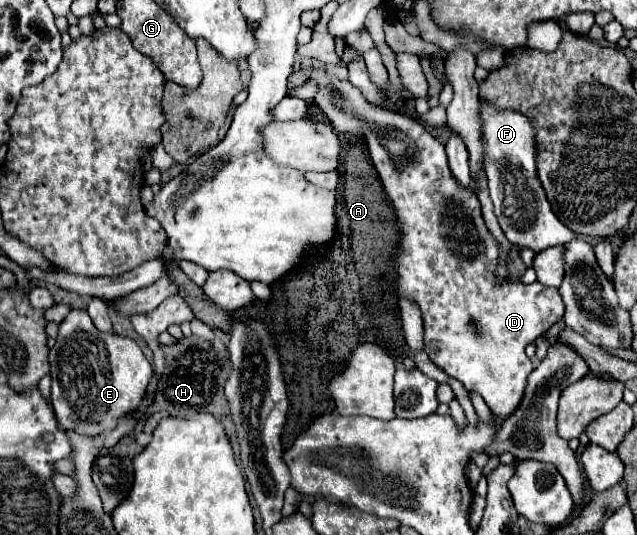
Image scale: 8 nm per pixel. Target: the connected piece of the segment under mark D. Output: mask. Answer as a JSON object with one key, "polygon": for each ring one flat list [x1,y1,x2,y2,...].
{"polygon":[[312,67,308,81,318,81,320,89,312,103,330,119,330,125,340,135,356,135,364,141,368,155,378,171,378,177,394,203,400,221,400,251,398,251,398,293,418,303,422,311,424,327,424,347,430,359,442,367,450,377,456,377,468,391,476,391,488,403,498,419,510,417,524,397,526,379,530,375,532,361,526,357,524,347,534,343,542,333,546,333,556,321,562,319,564,305,556,287,546,287,538,281,522,285,516,281,524,273,522,261,518,257,518,247,510,253,510,275,504,285,494,285,494,273,498,265,498,243,488,231,482,213,478,209,478,199,470,189,458,189,450,177,450,167,446,161,444,145,432,137,416,121,370,105,362,91,354,87,348,79,334,79,322,67]]}

